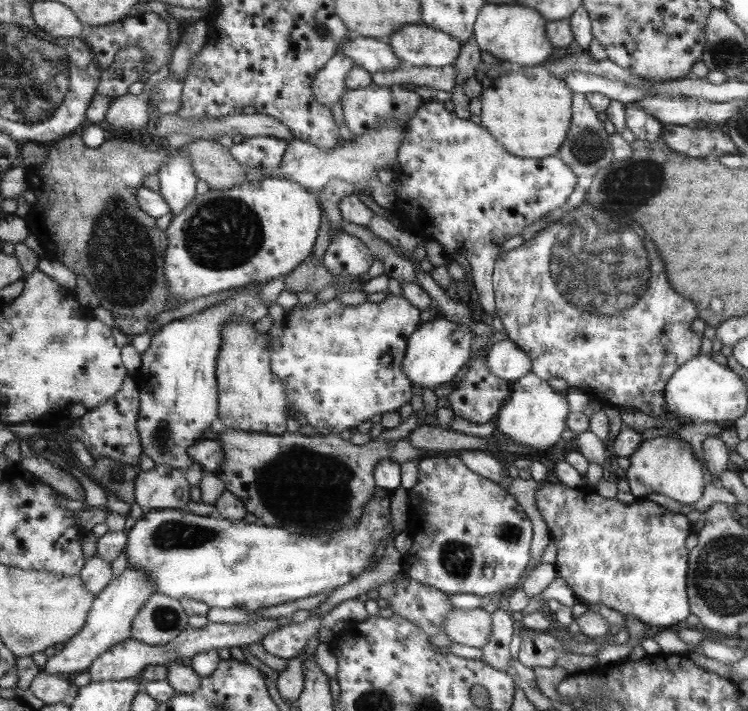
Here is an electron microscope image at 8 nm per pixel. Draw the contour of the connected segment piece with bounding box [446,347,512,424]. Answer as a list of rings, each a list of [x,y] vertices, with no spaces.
[[[488,347],[481,349],[476,358],[470,361],[470,367],[466,375],[458,383],[450,384],[451,392],[446,395],[448,398],[448,406],[452,412],[464,420],[470,420],[474,424],[484,424],[495,420],[500,414],[502,405],[506,404],[509,396],[512,393],[512,382],[494,375],[486,365],[486,354],[488,354]]]

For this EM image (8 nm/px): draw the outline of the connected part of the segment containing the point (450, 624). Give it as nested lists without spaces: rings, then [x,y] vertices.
[[[481,608],[452,610],[444,623],[444,632],[450,640],[464,646],[482,649],[493,636],[492,615]]]

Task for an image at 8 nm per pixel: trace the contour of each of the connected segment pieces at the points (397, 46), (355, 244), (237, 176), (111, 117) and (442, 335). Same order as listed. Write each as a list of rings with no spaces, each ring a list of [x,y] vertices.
[[[422,23],[404,26],[386,40],[401,63],[420,67],[455,65],[462,46],[452,35]]]
[[[346,232],[331,238],[322,258],[323,266],[334,277],[352,276],[359,279],[366,276],[374,260],[370,248],[360,238]]]
[[[196,140],[189,144],[185,144],[180,151],[186,151],[190,162],[193,163],[194,170],[198,178],[207,182],[212,190],[228,190],[236,185],[241,185],[246,181],[246,169],[235,159],[228,147],[222,146],[216,141]]]
[[[172,46],[166,65],[150,75],[141,94],[134,95],[128,92],[124,96],[112,99],[105,116],[105,120],[110,126],[114,126],[116,130],[124,130],[124,132],[139,132],[142,126],[146,126],[146,123],[149,122],[148,101],[150,101],[152,89],[170,75],[169,68],[174,50],[175,47]]]
[[[431,317],[409,338],[405,352],[404,371],[410,381],[423,389],[435,390],[436,386],[446,387],[469,360],[473,332],[465,325],[446,320],[444,317]]]

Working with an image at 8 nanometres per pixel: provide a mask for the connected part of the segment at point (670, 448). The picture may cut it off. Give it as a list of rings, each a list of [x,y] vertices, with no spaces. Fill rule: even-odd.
[[[664,435],[643,439],[629,459],[631,466],[626,472],[625,480],[630,483],[630,494],[635,500],[656,493],[667,496],[682,505],[694,505],[701,501],[705,493],[704,486],[707,484],[704,482],[700,462],[696,460],[696,456],[692,452],[692,445],[688,444],[686,440]]]

